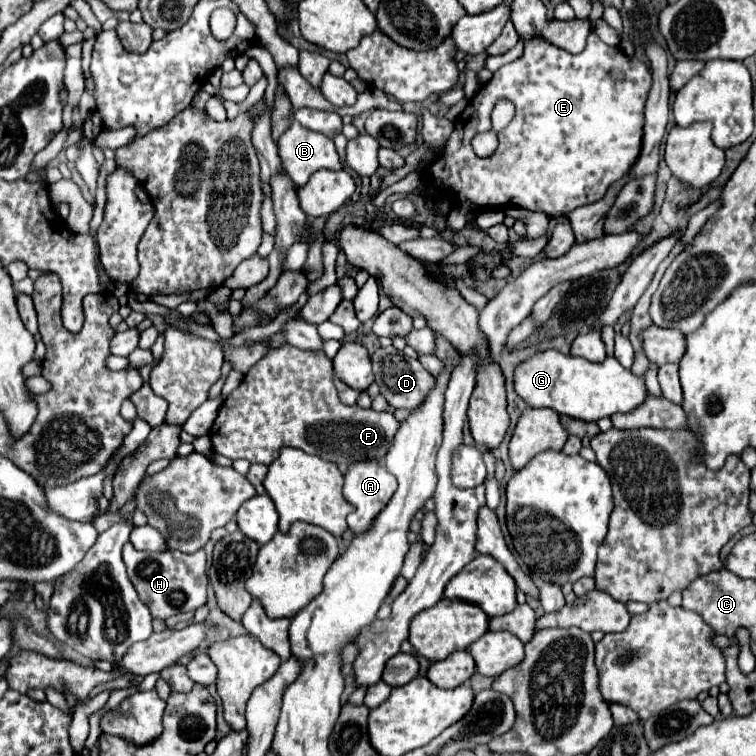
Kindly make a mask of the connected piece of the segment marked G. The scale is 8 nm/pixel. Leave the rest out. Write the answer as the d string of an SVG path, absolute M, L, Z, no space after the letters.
M544 351L518 365L514 371L514 389L530 407L548 407L580 421L598 421L616 413L628 413L648 397L644 377L624 369L616 358L606 357L602 363L590 363L560 351Z

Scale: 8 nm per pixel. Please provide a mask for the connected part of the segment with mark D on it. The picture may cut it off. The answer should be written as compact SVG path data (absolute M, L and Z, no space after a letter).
M380 347L374 355L372 355L372 365L374 365L374 375L376 375L376 383L380 387L380 395L394 407L394 409L408 409L414 411L418 409L428 393L434 389L436 381L432 379L432 375L420 365L418 359L410 359L406 357L402 351L396 351L394 347Z

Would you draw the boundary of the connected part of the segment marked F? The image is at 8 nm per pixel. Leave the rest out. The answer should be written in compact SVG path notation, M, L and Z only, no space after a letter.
M282 345L280 349L272 349L264 359L260 359L260 361L246 373L244 381L228 395L228 399L226 399L224 405L220 407L218 417L216 417L216 421L214 421L212 429L210 429L210 439L212 439L212 445L214 445L214 453L224 455L224 457L228 457L228 459L232 459L232 461L234 461L234 459L248 459L250 463L270 465L270 463L278 457L278 453L280 453L282 447L298 447L298 449L302 449L302 451L306 451L306 453L310 453L310 455L318 455L318 457L322 457L322 459L326 459L326 461L352 465L352 463L356 463L356 461L366 461L366 459L376 459L376 461L384 459L386 453L388 453L388 449L392 447L392 441L394 441L394 435L396 435L398 427L400 427L400 423L396 421L396 417L394 417L392 413L378 413L378 411L374 411L374 409L362 409L362 407L358 407L358 405L348 407L348 405L344 405L344 403L338 399L338 391L336 391L336 387L334 387L332 359L328 359L322 349L316 349L316 351L308 349L308 351L306 351L306 349L298 349L298 347L292 347L292 345Z

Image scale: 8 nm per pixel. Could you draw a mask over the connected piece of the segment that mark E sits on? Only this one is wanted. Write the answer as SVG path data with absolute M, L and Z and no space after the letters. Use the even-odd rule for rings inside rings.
M594 33L588 35L586 47L578 55L558 49L540 37L526 39L524 55L500 67L458 115L446 151L430 165L430 183L444 193L450 189L456 201L474 201L480 209L498 209L512 203L528 211L544 211L556 217L556 213L564 213L564 209L596 203L606 195L612 183L628 177L632 165L640 157L644 101L650 85L652 75L642 61L628 57L620 47L608 47ZM500 97L516 105L516 115L512 123L498 133L496 151L489 157L478 157L472 149L472 137L492 129L490 113Z

